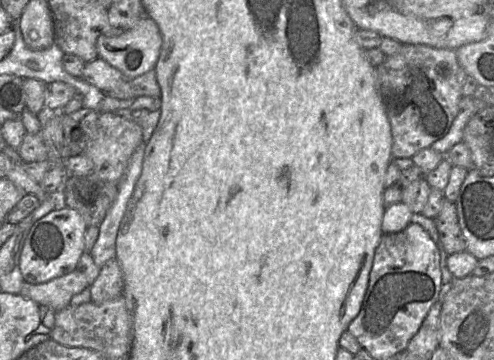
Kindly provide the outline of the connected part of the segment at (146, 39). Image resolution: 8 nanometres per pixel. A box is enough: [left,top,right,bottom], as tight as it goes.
[96,17,162,80]

